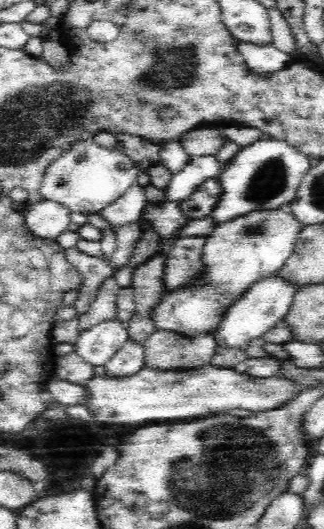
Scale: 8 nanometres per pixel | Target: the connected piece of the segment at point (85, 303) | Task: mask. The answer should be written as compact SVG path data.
M78 248L65 251L65 255L81 275L78 298L72 304L76 315L80 316L89 311L103 282L114 273L114 269L109 260L81 253Z

